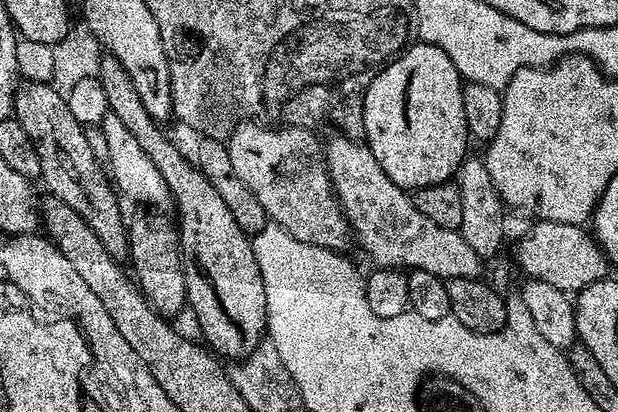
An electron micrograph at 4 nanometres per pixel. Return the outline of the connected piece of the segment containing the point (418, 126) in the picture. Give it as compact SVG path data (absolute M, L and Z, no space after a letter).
M415 43L404 48L376 74L363 99L367 149L377 158L377 166L404 190L448 183L469 155L463 101L465 81L445 50Z

